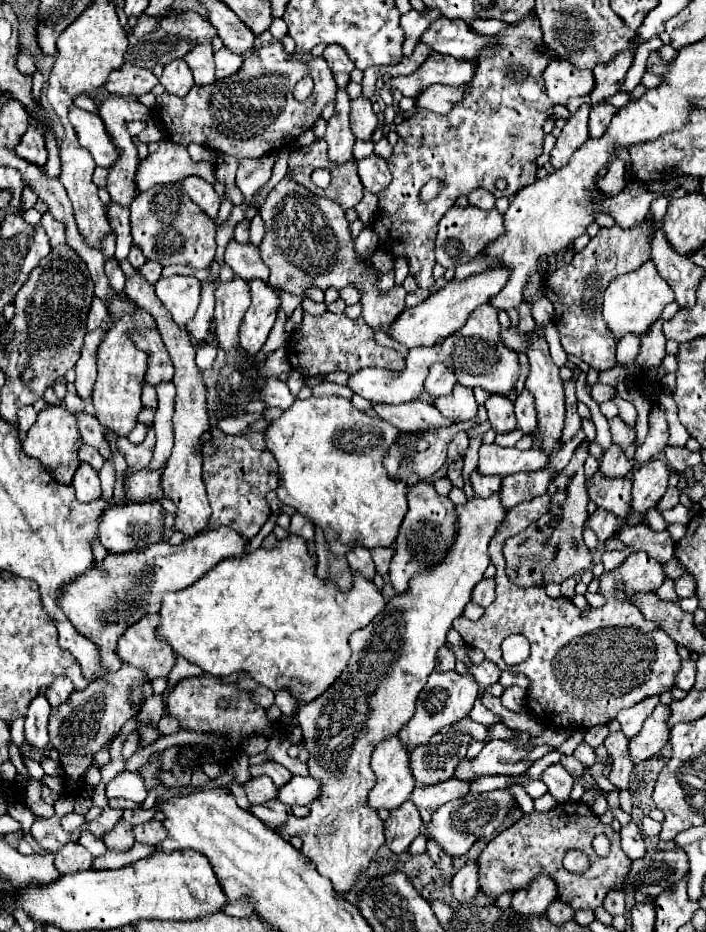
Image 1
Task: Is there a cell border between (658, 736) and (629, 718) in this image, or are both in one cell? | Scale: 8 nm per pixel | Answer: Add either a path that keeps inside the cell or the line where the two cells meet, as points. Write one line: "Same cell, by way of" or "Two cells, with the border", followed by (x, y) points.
Two cells, with the border (629, 740), (641, 731), (644, 721), (654, 712), (654, 709), (661, 703)

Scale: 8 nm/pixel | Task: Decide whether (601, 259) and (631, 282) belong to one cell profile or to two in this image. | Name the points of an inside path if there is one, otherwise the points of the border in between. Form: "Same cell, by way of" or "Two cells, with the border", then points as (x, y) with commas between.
Two cells, with the border (617, 342), (615, 342), (612, 332), (606, 327), (602, 317), (604, 293), (608, 285), (616, 277), (635, 271), (651, 260)

